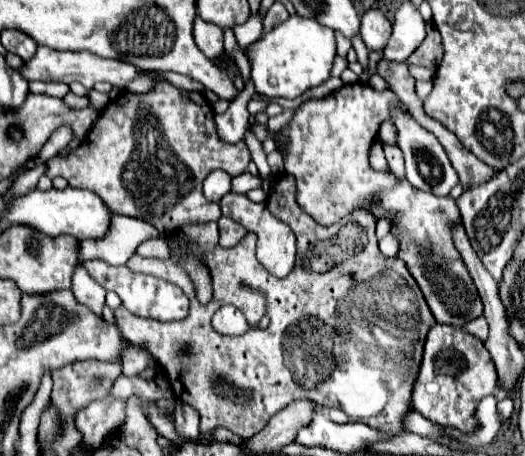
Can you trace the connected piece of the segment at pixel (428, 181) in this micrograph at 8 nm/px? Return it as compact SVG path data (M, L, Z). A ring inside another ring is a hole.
M392 106L392 124L398 132L398 148L404 152L404 160L406 160L406 180L420 190L432 192L436 196L448 196L450 190L456 186L458 182L458 174L452 168L442 144L438 142L438 138L428 132L426 128L422 128L420 124L416 124L416 120L412 116L408 116L406 112L400 112L400 108Z

